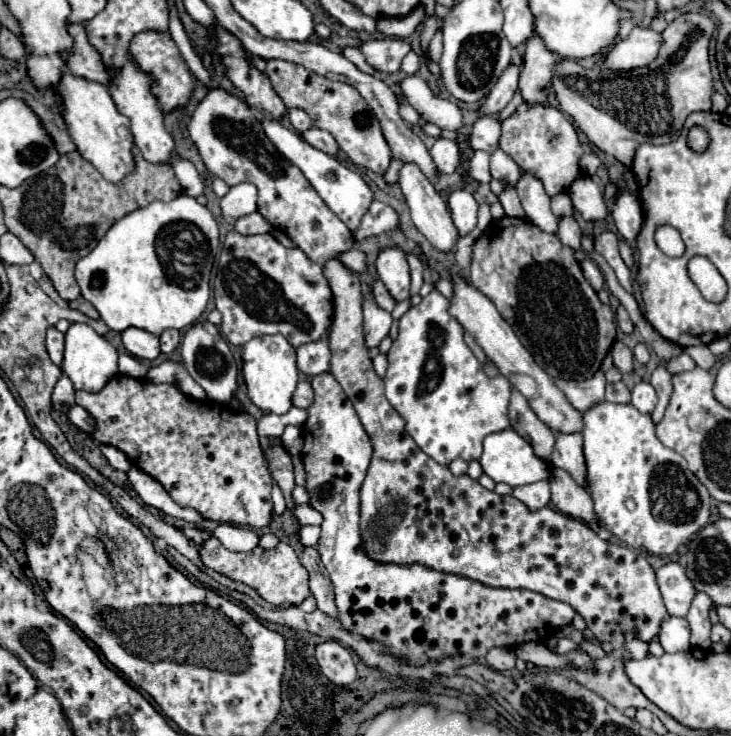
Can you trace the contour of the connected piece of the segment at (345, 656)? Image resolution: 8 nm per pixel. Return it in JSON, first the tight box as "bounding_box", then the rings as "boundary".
{"bounding_box":[316,641,356,685],"boundary":[[[326,641],[316,647],[316,663],[334,685],[350,685],[356,679],[350,651],[336,641]]]}

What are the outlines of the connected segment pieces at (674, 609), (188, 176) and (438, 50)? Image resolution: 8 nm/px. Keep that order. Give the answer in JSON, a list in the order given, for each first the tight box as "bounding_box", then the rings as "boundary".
[{"bounding_box":[656,563,696,617],"boundary":[[[668,563],[656,571],[656,579],[668,613],[674,617],[684,617],[696,593],[684,573],[684,567],[678,563]]]},{"bounding_box":[172,155,204,197],"boundary":[[[174,155],[174,159],[172,159],[172,169],[176,171],[176,177],[178,177],[178,181],[180,181],[180,185],[182,185],[182,189],[184,189],[186,195],[190,195],[190,197],[202,195],[204,183],[202,183],[202,179],[200,179],[196,167],[194,167],[190,161],[186,161],[186,159]]]},{"bounding_box":[429,30,443,63],"boundary":[[[437,30],[429,45],[429,51],[432,59],[439,63],[443,51],[442,32]]]}]

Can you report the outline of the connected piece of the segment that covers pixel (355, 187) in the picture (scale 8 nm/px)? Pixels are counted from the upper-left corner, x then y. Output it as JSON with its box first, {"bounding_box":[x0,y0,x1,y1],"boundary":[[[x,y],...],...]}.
{"bounding_box":[260,117,374,233],"boundary":[[[262,117],[260,119],[262,129],[266,133],[266,137],[274,143],[274,147],[290,161],[294,163],[310,181],[310,185],[316,189],[316,193],[324,199],[324,203],[352,229],[352,233],[360,227],[360,221],[364,217],[364,213],[368,211],[368,207],[374,201],[374,193],[370,189],[370,185],[352,169],[348,169],[346,165],[342,165],[336,157],[308,145],[306,141],[302,141],[302,137],[296,131],[290,131],[286,127],[282,127],[278,121],[270,119],[270,117]]]}

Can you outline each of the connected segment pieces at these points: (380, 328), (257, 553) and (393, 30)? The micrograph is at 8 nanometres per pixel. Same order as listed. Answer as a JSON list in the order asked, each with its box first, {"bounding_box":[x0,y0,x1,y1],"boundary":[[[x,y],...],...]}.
[{"bounding_box":[364,297,392,347],"boundary":[[[364,297],[364,341],[366,347],[378,347],[384,337],[388,337],[390,327],[392,327],[392,315],[378,305],[374,305],[372,297]]]},{"bounding_box":[200,537,310,607],"boundary":[[[208,537],[200,547],[200,557],[208,569],[214,569],[216,573],[230,577],[232,581],[240,581],[240,583],[256,589],[264,601],[268,601],[276,607],[300,605],[310,595],[308,573],[302,567],[294,549],[286,543],[278,543],[270,551],[256,547],[250,553],[234,553],[234,551],[228,551],[216,537]]]},{"bounding_box":[378,5,424,37],"boundary":[[[418,5],[410,15],[406,15],[404,19],[390,19],[390,17],[380,17],[378,19],[378,31],[386,33],[386,35],[394,35],[394,37],[408,37],[418,23],[422,23],[424,17],[424,7]]]}]

